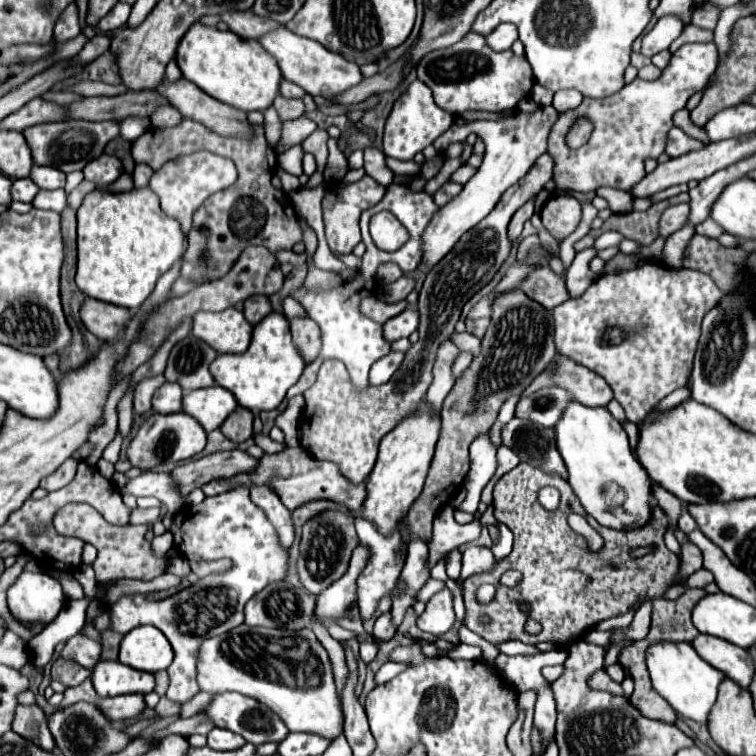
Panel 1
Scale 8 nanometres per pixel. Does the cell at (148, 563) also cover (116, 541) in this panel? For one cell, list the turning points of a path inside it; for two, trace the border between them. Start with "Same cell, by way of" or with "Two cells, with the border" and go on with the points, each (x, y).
Same cell, by way of (135, 551)

